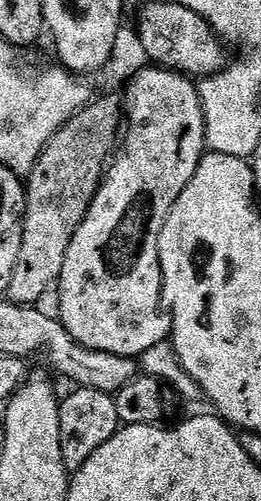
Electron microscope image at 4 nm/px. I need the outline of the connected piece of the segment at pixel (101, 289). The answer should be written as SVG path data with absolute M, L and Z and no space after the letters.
M155 65L147 66L142 68L129 81L128 92L123 92L122 111L126 116L126 130L123 132L122 142L115 152L114 158L107 164L104 177L100 180L100 188L96 190L94 201L90 205L82 225L78 225L78 233L74 233L74 241L70 241L70 249L66 249L66 261L62 265L62 273L58 280L58 291L60 287L60 312L58 312L58 318L60 324L68 330L68 335L84 347L89 347L95 351L118 351L127 353L132 357L144 355L146 349L151 349L153 345L165 342L169 338L170 323L162 310L164 278L160 268L160 234L170 209L176 204L178 197L186 189L186 185L190 185L190 181L194 177L201 159L206 154L204 110L200 104L200 92L197 84L189 76L179 71L170 71Z

